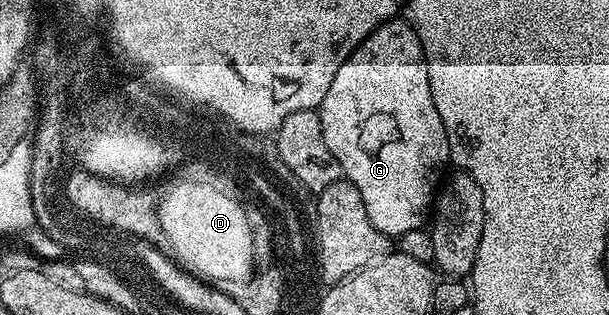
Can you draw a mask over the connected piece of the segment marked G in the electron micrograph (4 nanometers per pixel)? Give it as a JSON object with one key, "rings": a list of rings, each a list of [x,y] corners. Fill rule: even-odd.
{"rings":[[[395,17],[389,19],[387,23],[381,23],[344,61],[344,65],[336,69],[336,77],[332,77],[332,86],[328,89],[328,93],[324,93],[324,101],[321,107],[317,108],[317,113],[320,117],[320,125],[324,129],[324,142],[328,144],[328,149],[332,149],[332,157],[340,161],[343,176],[349,183],[356,185],[364,201],[364,209],[368,209],[368,217],[372,225],[376,225],[376,229],[380,229],[380,233],[388,237],[397,237],[422,227],[427,222],[428,212],[431,210],[440,180],[443,178],[442,170],[450,163],[450,150],[444,121],[440,121],[440,113],[436,113],[436,101],[432,101],[432,85],[428,85],[428,65],[424,57],[424,49],[420,45],[420,37],[416,37],[416,33],[405,18]]]}

